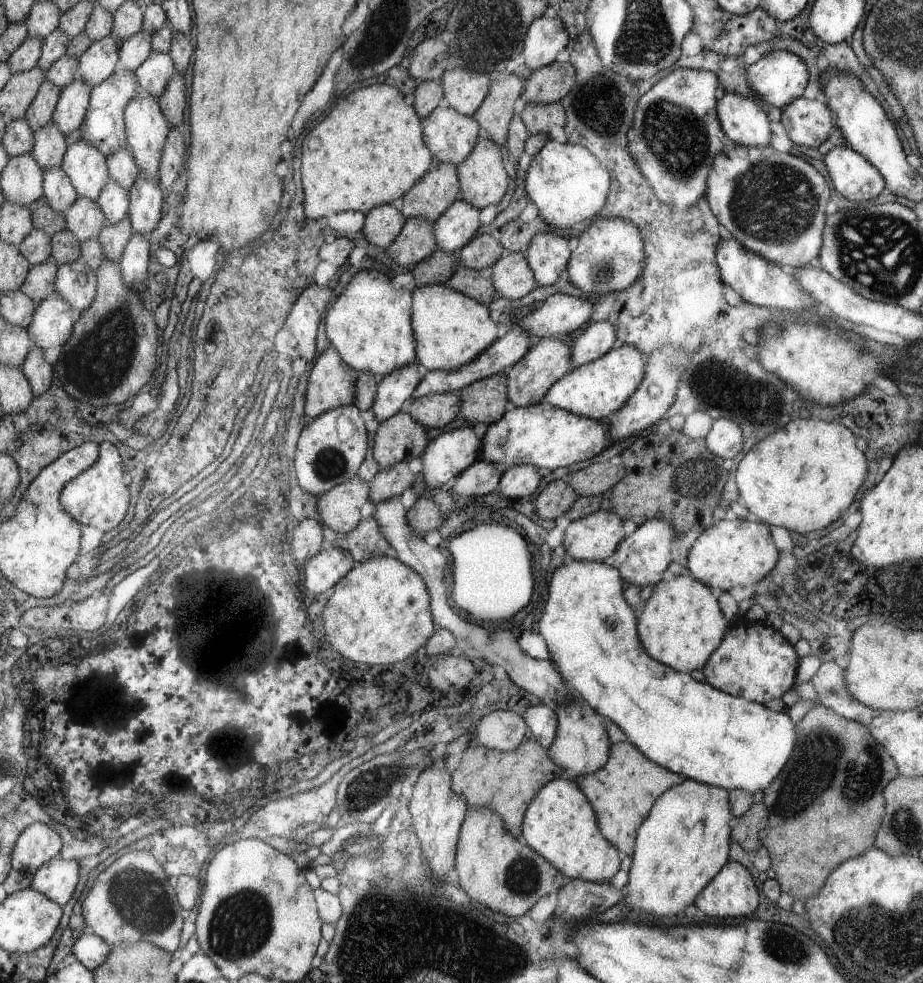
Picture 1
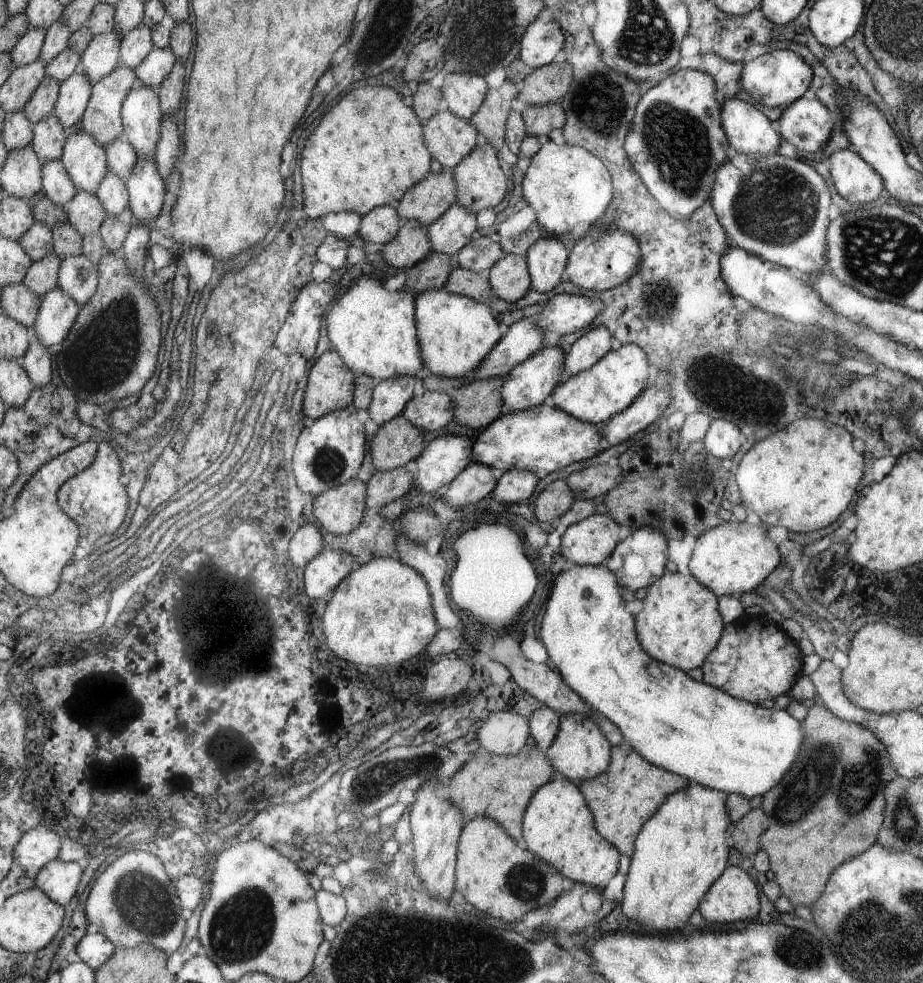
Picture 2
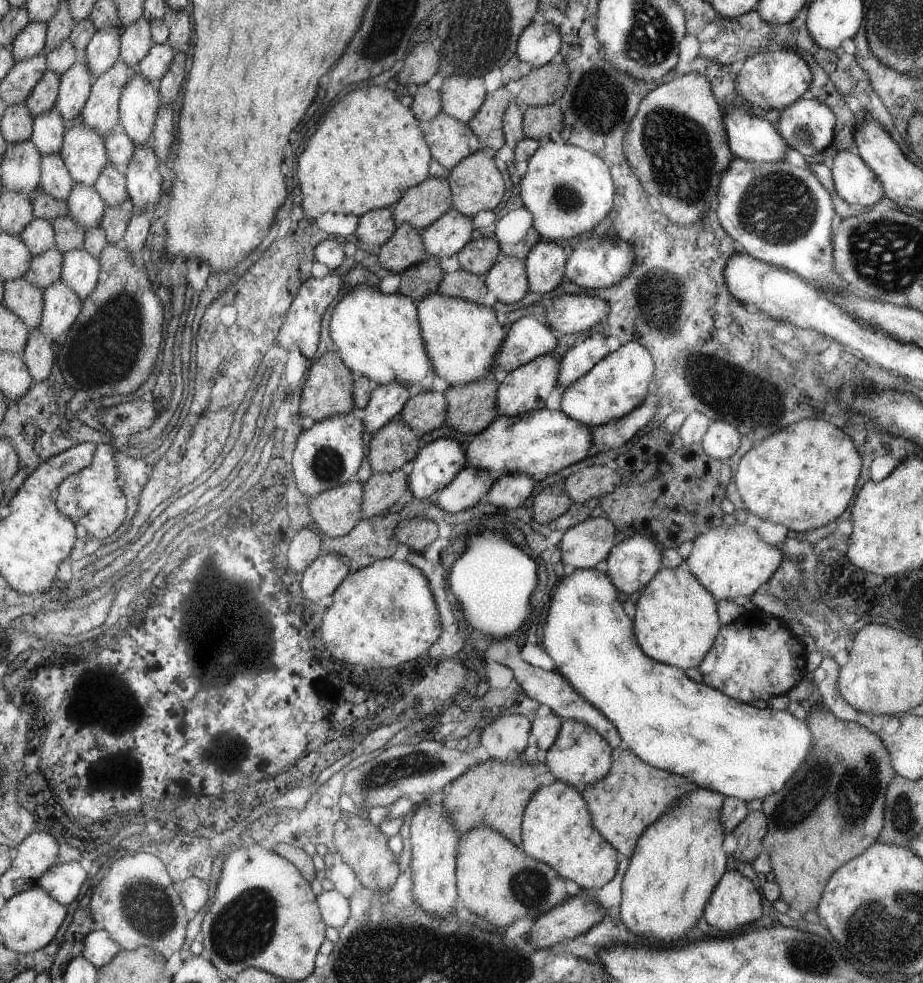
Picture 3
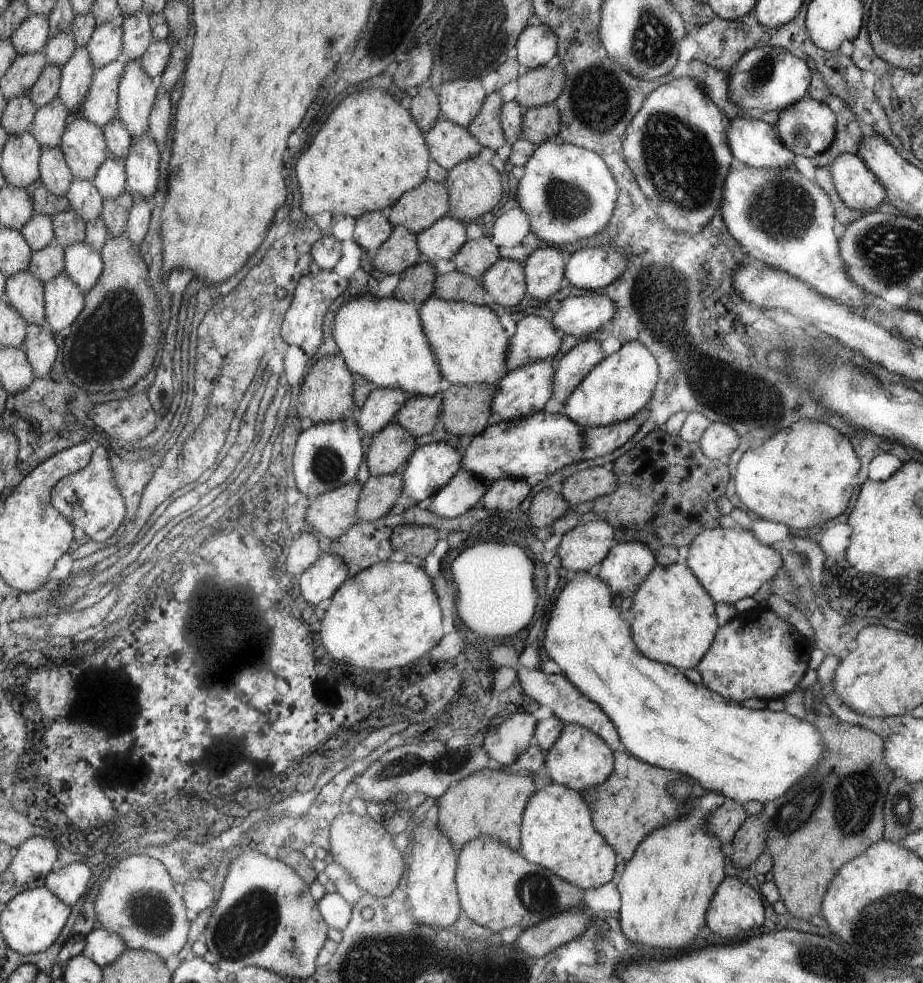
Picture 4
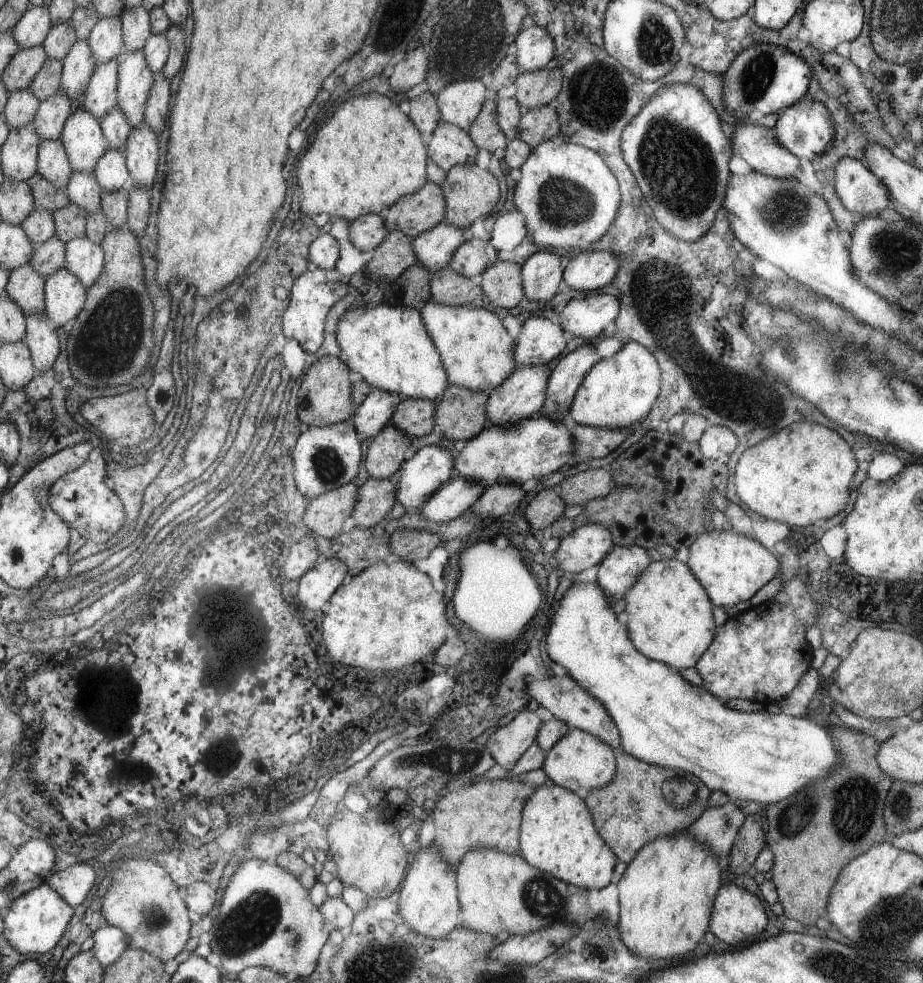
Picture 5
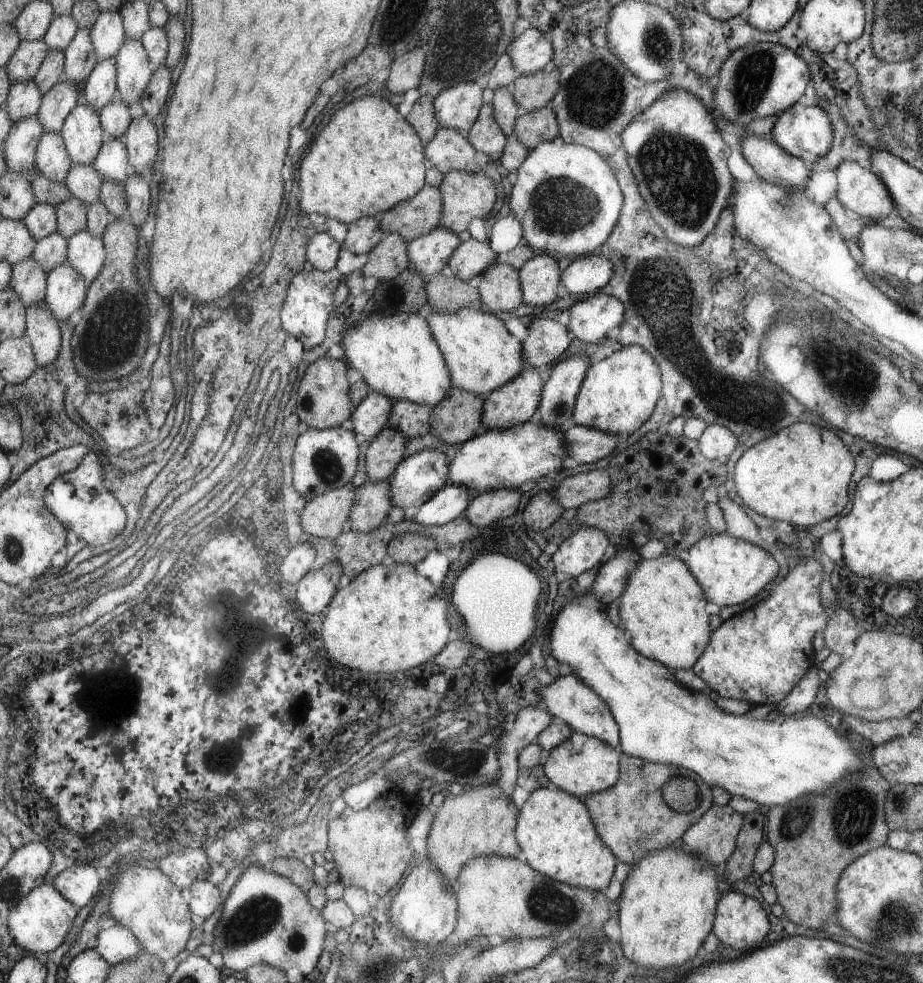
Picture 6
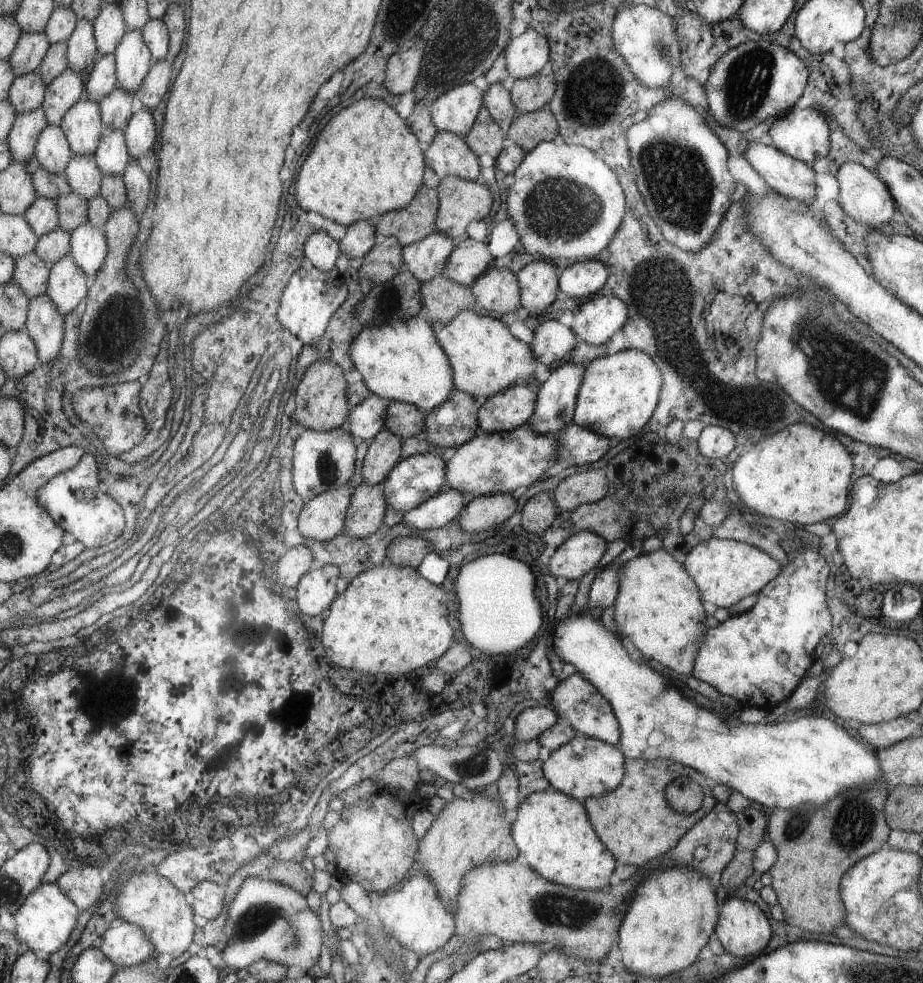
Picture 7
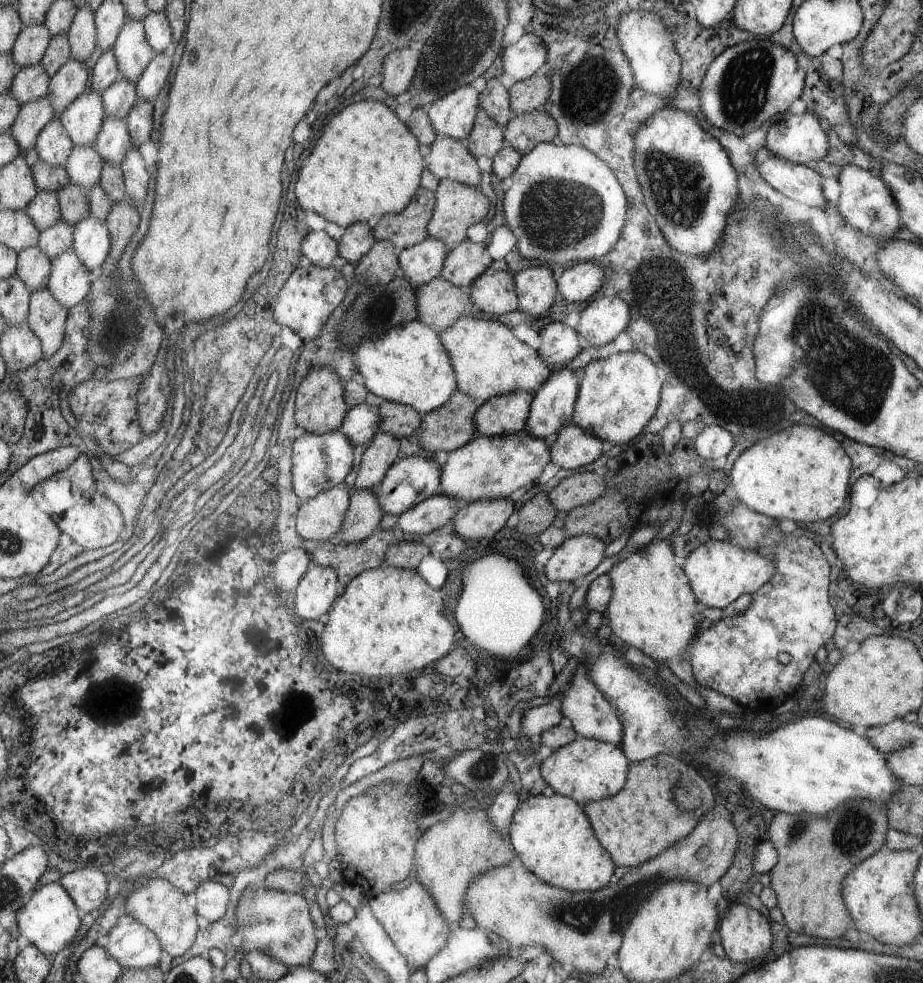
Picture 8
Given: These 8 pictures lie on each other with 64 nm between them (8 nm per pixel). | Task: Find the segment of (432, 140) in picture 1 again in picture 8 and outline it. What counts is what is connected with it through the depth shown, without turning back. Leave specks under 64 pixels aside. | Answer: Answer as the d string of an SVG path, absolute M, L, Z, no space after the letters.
M443 136L427 148L426 163L429 172L438 181L454 180L466 186L478 187L480 168L476 158L469 152L464 142Z

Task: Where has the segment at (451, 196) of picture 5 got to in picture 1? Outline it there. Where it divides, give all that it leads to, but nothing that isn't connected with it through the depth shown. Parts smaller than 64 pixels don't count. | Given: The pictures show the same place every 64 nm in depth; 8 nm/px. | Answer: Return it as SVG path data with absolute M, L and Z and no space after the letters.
M482 135L476 148L457 166L462 199L479 209L497 205L508 190L508 174L502 164L500 145Z

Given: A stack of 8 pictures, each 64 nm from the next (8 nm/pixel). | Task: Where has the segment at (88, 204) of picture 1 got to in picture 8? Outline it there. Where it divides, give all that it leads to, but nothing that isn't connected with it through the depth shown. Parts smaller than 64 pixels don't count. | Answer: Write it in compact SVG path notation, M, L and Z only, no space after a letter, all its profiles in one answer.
M74 146L64 167L71 183L89 192L91 188L99 184L104 164L105 159L102 158L101 152L96 150L96 146Z

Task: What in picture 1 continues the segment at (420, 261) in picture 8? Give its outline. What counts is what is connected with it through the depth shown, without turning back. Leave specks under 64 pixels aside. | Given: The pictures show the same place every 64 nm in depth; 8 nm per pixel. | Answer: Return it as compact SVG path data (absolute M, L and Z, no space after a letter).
M462 198L453 202L433 224L440 249L454 253L468 245L480 228L480 209Z

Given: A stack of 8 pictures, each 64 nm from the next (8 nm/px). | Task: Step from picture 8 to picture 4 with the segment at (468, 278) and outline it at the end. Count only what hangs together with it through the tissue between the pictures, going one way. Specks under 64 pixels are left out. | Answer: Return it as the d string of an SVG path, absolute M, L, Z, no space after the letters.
M482 233L478 239L469 240L456 254L456 270L479 279L501 259L500 248L490 235Z

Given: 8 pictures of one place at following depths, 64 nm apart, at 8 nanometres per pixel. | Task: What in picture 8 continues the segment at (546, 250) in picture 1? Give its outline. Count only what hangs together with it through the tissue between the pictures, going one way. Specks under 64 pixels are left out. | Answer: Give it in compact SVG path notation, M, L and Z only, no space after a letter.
M534 264L520 270L513 278L518 297L518 310L532 316L540 316L554 304L558 290L550 268Z

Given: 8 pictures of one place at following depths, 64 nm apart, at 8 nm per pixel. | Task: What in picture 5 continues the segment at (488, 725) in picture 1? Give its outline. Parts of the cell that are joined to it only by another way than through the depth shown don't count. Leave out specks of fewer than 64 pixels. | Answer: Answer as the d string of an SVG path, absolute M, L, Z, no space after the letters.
M518 711L514 719L504 726L498 726L488 738L485 747L503 768L511 769L522 753L535 742L543 721L535 711Z

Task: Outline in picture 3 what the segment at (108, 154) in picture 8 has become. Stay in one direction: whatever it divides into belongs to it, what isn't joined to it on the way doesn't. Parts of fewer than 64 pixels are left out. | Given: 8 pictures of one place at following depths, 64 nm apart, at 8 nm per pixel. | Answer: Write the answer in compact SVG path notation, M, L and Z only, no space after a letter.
M109 163L94 183L95 189L108 207L121 205L129 198L128 183L124 171L116 164Z

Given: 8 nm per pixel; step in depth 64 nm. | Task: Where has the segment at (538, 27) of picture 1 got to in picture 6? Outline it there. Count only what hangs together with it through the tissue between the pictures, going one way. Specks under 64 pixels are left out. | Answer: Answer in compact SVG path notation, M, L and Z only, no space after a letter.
M532 27L514 38L508 54L520 76L542 71L553 60L552 44L540 30Z

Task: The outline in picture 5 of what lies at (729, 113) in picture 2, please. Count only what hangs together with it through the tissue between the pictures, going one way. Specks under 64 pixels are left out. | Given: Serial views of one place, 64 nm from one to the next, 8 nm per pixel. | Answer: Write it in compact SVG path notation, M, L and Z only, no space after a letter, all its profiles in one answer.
M738 120L731 134L731 141L733 142L734 154L743 158L750 165L752 171L778 178L795 178L799 180L800 176L802 176L800 159L785 146L782 146L781 143L777 142L773 128L769 129L762 125Z

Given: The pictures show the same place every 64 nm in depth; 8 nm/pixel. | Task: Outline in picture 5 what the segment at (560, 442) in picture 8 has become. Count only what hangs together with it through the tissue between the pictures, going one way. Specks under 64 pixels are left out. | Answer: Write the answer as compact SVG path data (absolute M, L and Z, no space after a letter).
M577 424L572 429L573 438L576 439L577 444L576 463L608 456L628 438L628 432L631 430L632 428L625 429L624 427L599 429Z

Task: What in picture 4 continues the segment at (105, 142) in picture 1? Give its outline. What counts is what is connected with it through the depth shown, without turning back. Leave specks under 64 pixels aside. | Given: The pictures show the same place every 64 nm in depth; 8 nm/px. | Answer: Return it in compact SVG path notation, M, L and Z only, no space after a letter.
M119 59L102 68L95 68L92 84L86 94L80 115L104 128L118 118L117 102L120 100L121 78L125 76L126 60Z

